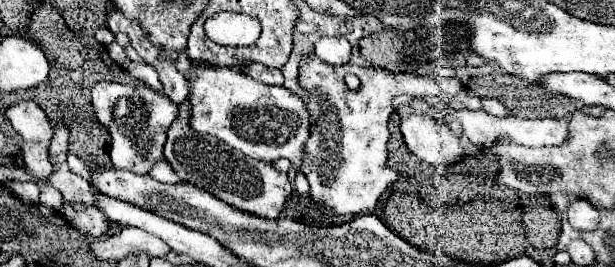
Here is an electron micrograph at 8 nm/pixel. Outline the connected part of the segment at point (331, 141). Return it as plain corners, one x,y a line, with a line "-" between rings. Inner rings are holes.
313,54
301,60
301,84
309,90
307,108
311,114
311,136
305,148
303,172
311,186
311,200
331,210
335,216
371,212
385,188
399,180
391,176
403,176
387,168
387,120
393,112
391,100
405,92
416,97
436,96
439,87
429,76
411,72
391,74
387,70
351,64
329,66
-
349,72
355,72
361,80
359,90
347,88
345,76

